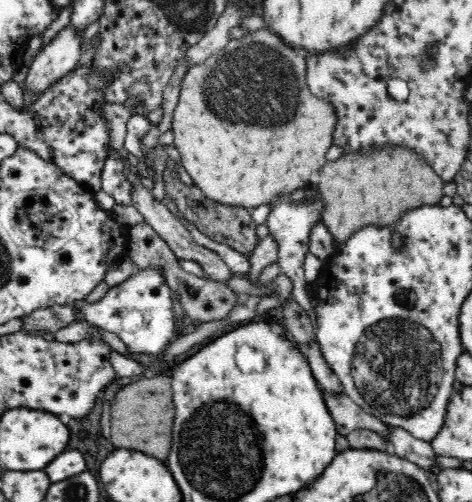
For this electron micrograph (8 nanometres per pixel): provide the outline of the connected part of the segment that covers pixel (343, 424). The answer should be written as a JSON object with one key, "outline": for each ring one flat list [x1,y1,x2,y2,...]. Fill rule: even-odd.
{"outline":[[326,390,323,391,325,404,336,422,337,433,347,436,352,430,363,428,376,432,385,440,389,441,389,429,387,425,371,414,367,414,353,399,347,394,331,394]]}

